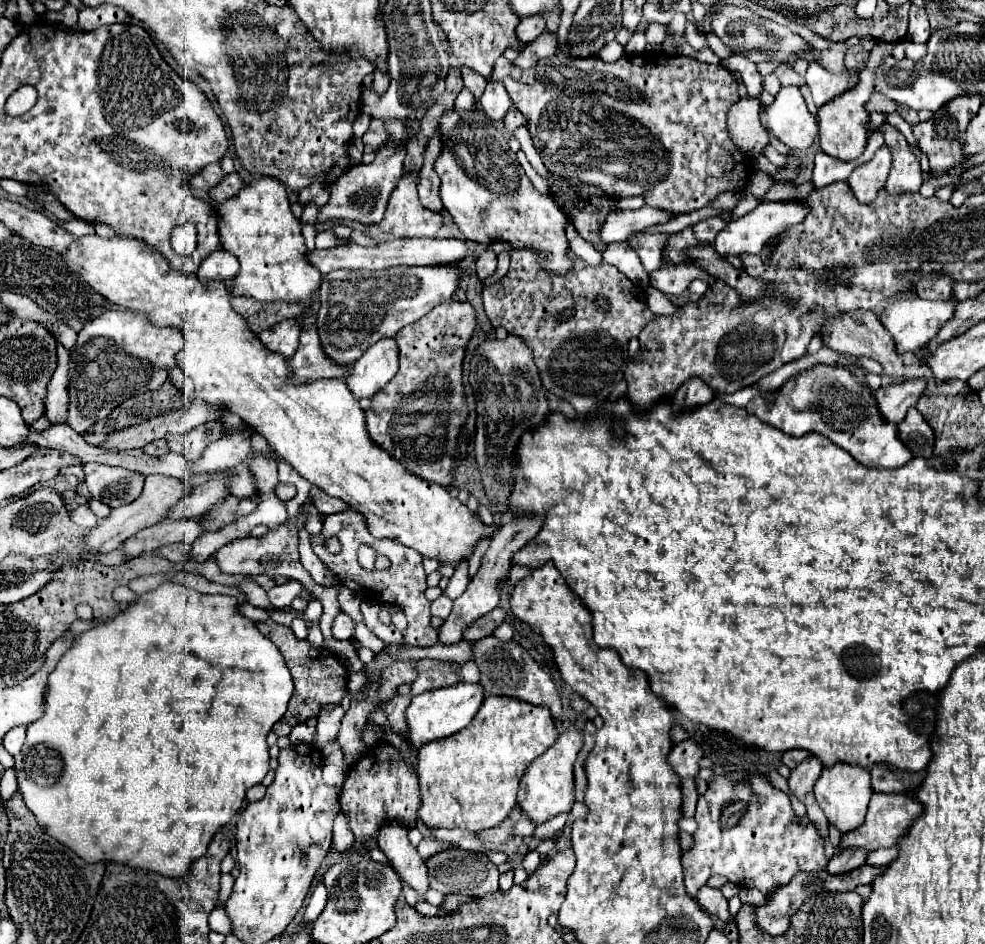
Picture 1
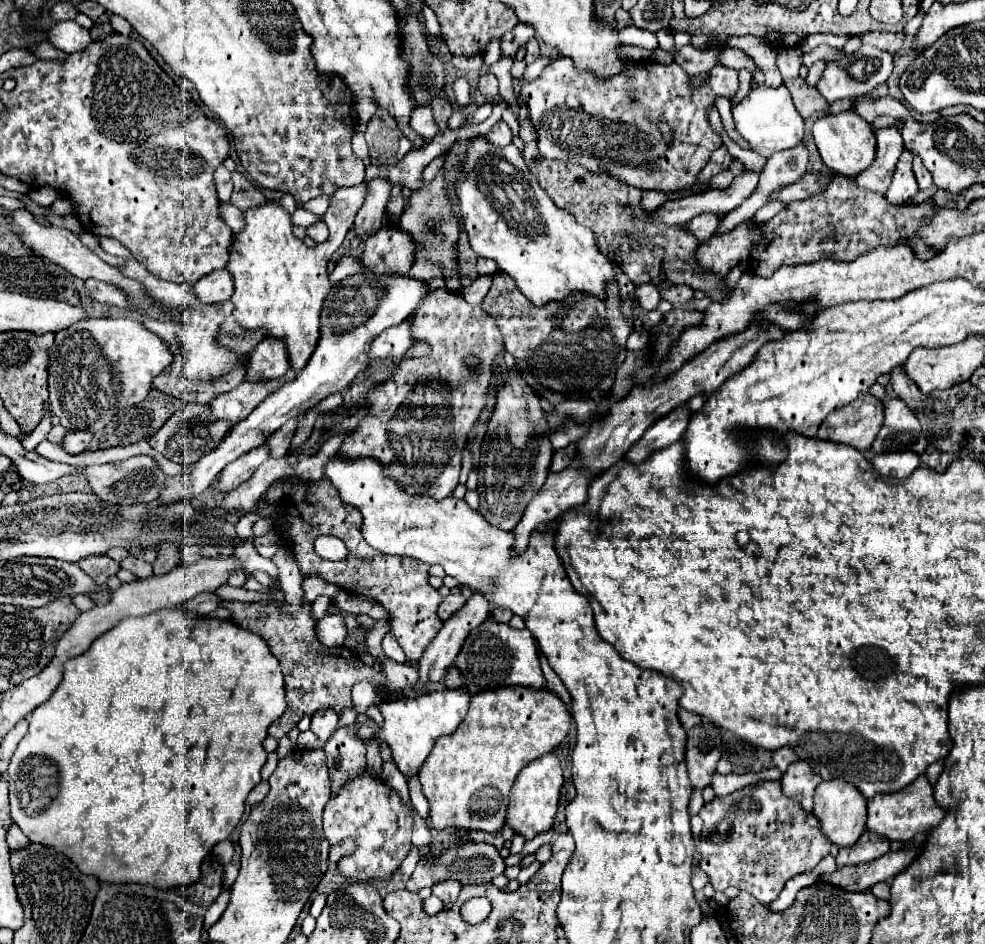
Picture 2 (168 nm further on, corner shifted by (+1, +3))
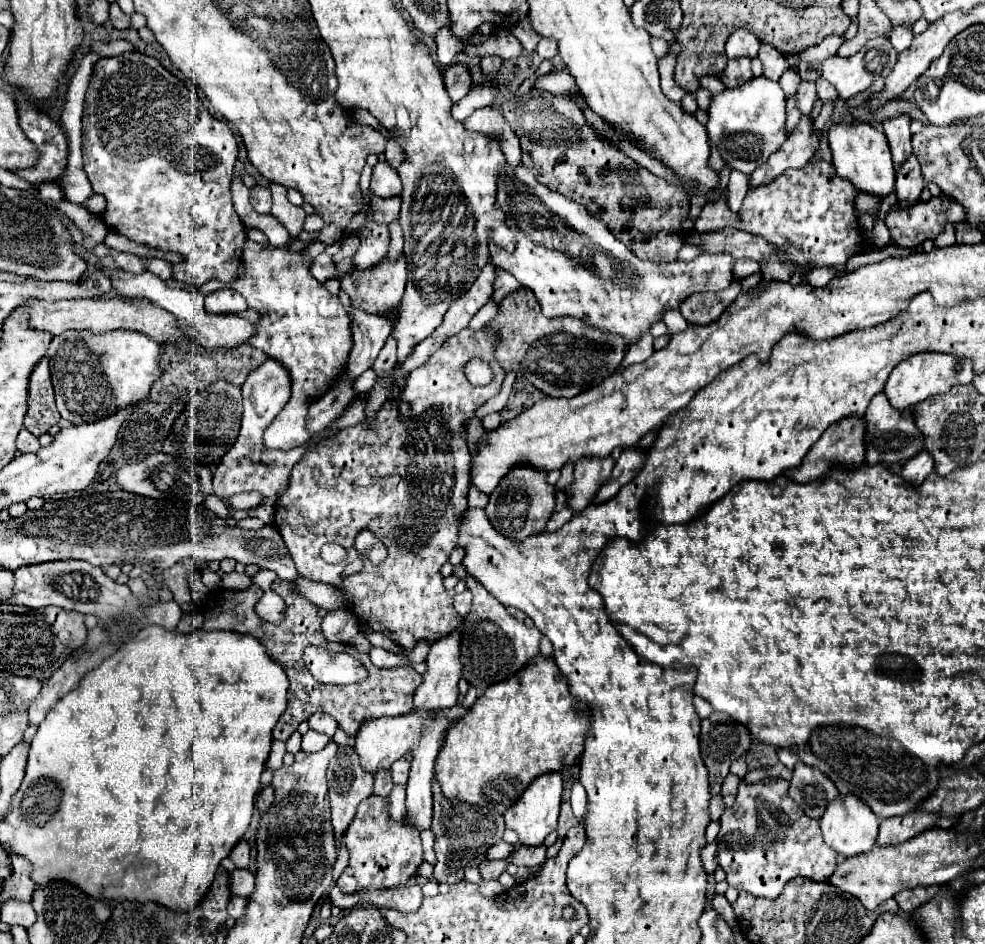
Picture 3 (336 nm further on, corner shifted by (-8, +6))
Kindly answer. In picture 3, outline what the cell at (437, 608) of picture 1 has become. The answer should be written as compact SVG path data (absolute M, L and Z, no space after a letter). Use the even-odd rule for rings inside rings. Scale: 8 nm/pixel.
M466 590L466 592L462 592L462 594L456 594L456 596L454 596L454 608L456 608L456 612L458 612L462 618L468 616L468 612L470 612L470 608L472 608L472 592Z

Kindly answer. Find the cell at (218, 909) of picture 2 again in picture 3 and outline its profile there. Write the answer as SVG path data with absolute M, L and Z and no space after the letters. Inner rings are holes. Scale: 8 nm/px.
M232 898L228 904L228 916L234 920L240 918L244 912L244 906L246 906L246 898Z

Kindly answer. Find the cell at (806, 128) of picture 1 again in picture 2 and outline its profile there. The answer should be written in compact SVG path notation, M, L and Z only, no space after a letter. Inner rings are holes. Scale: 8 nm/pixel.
M753 85L749 95L745 99L741 99L737 105L733 105L731 115L735 121L737 133L749 143L749 147L753 151L763 155L765 159L769 159L777 151L799 145L803 139L803 129L805 129L803 117L795 109L791 93L785 85L781 85L777 89L771 89L767 85Z

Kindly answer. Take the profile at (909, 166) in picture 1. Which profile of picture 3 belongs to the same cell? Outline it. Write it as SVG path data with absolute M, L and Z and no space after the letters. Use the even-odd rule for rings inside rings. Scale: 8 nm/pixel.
M912 154L902 164L902 168L896 172L896 196L898 196L898 202L904 208L914 206L918 202L924 186L926 186L926 182L924 182L924 176L920 172L918 158Z

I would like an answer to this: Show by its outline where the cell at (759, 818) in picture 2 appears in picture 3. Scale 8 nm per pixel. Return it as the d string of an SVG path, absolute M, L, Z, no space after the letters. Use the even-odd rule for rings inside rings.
M772 778L764 784L740 782L734 806L726 808L718 822L718 866L726 872L726 882L736 890L774 900L782 894L788 880L802 876L822 882L836 868L838 852L824 844L818 820L808 818L790 800L786 780ZM784 818L788 818L788 826L784 826Z

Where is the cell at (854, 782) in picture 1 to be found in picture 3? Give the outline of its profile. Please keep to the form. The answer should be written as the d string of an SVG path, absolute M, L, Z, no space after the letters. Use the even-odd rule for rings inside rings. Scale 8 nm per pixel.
M852 794L836 796L826 806L824 816L820 818L824 842L830 848L834 848L838 854L844 854L848 858L860 854L860 852L868 852L874 846L874 840L878 836L878 824L880 824L880 818L874 816L874 812L868 808L868 804L864 804L860 798L856 798Z

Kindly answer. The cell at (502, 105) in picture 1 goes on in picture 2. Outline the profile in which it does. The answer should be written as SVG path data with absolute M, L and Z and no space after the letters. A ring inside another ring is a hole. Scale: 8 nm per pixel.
M483 73L479 77L479 91L487 101L497 101L499 99L499 89L497 89L497 79L491 73Z

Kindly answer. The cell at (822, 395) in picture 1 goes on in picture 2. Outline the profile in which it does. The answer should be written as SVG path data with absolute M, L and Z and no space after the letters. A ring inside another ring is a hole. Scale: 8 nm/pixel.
M881 453L873 455L871 463L875 465L877 473L885 477L897 477L897 479L907 479L917 467L919 467L919 455L917 453Z

